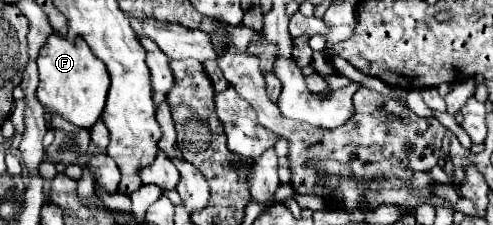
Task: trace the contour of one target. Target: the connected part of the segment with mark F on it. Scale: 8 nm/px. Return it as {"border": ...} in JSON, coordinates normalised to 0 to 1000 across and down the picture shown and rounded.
{"border":[[[116,151],[99,160],[99,187],[87,204],[71,276],[79,311],[75,444],[103,498],[128,516],[148,560],[185,578],[185,560],[205,524],[217,453],[221,329],[213,284],[181,222],[164,169],[140,187]]]}

